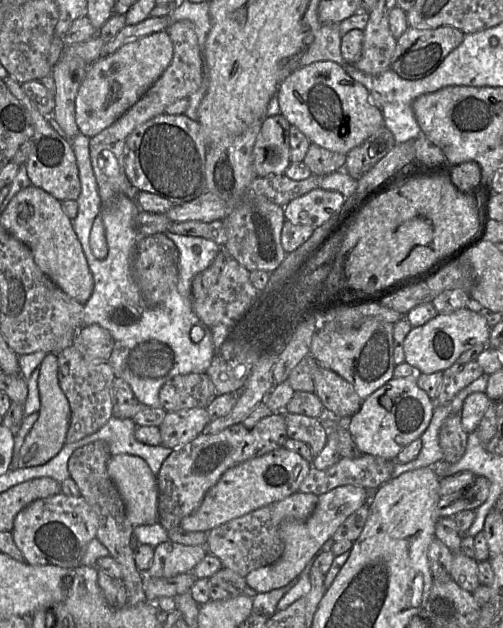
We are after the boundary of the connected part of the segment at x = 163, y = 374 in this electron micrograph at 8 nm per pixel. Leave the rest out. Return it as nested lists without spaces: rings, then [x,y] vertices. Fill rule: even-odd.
[[[78,133],[72,142],[81,182],[81,193],[76,200],[78,214],[72,224],[94,279],[93,292],[83,305],[83,325],[98,324],[109,331],[114,346],[108,363],[115,378],[122,378],[127,382],[140,404],[159,408],[162,407],[159,391],[168,380],[177,375],[206,373],[218,350],[213,342],[213,331],[207,330],[203,337],[201,330],[204,323],[191,310],[191,283],[198,273],[211,265],[221,247],[203,237],[183,236],[166,231],[164,234],[179,250],[178,286],[163,304],[158,307],[148,306],[132,270],[134,251],[141,239],[135,227],[135,219],[140,211],[136,196],[132,200],[121,195],[112,204],[102,207],[89,144],[90,138],[82,133]],[[99,214],[108,245],[108,254],[104,259],[97,259],[90,247],[92,225]]]

